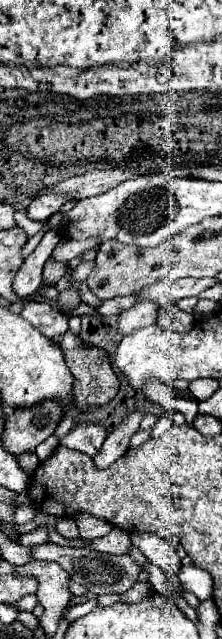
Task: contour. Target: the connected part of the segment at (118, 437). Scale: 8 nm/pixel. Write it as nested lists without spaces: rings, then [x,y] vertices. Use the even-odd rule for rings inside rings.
[[[141,412],[129,414],[129,416],[105,438],[99,454],[93,456],[93,462],[95,462],[97,468],[109,468],[109,464],[113,464],[117,458],[121,458],[121,456],[127,452],[129,440],[131,440],[131,436],[139,430],[141,418],[143,418]]]

